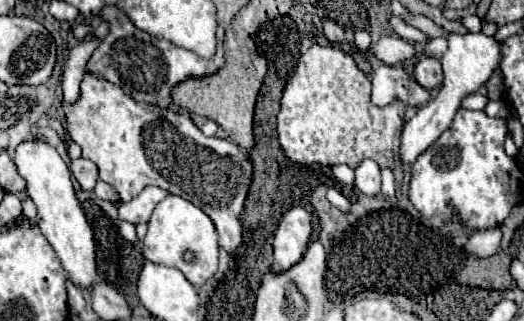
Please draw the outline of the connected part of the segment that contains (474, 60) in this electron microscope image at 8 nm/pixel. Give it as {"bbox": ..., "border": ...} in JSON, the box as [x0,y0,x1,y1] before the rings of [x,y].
{"bbox":[399,33,501,163],"border":[[[465,33],[465,35],[451,35],[447,41],[449,41],[449,49],[441,57],[441,65],[445,71],[443,85],[429,103],[425,103],[415,111],[415,115],[405,123],[405,129],[401,133],[399,155],[401,161],[405,163],[413,163],[417,155],[421,155],[443,131],[449,129],[453,115],[461,107],[461,101],[473,91],[477,91],[481,85],[485,85],[491,73],[501,63],[501,41],[497,41],[493,35],[487,37],[483,33]]]}

